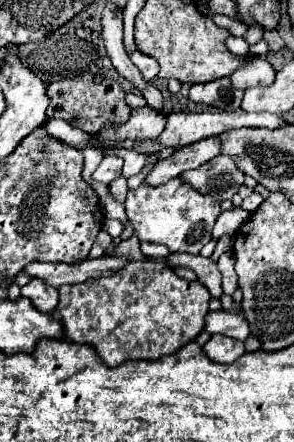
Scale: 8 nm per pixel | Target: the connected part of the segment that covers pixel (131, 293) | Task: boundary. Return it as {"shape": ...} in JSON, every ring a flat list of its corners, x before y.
{"shape":[[127,261,119,273,93,279,77,285,59,287,59,305,55,315,61,317,63,335,75,343,93,345,99,357,115,367,127,359,157,359,159,355,175,353,181,345,193,341,203,329,203,317,209,311,209,291,199,281,185,281,175,275,163,261]]}

